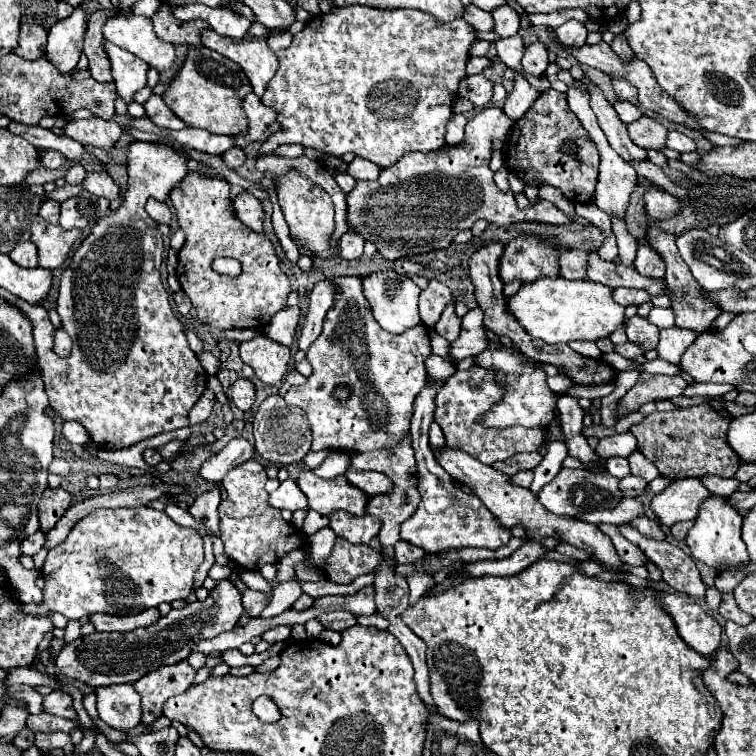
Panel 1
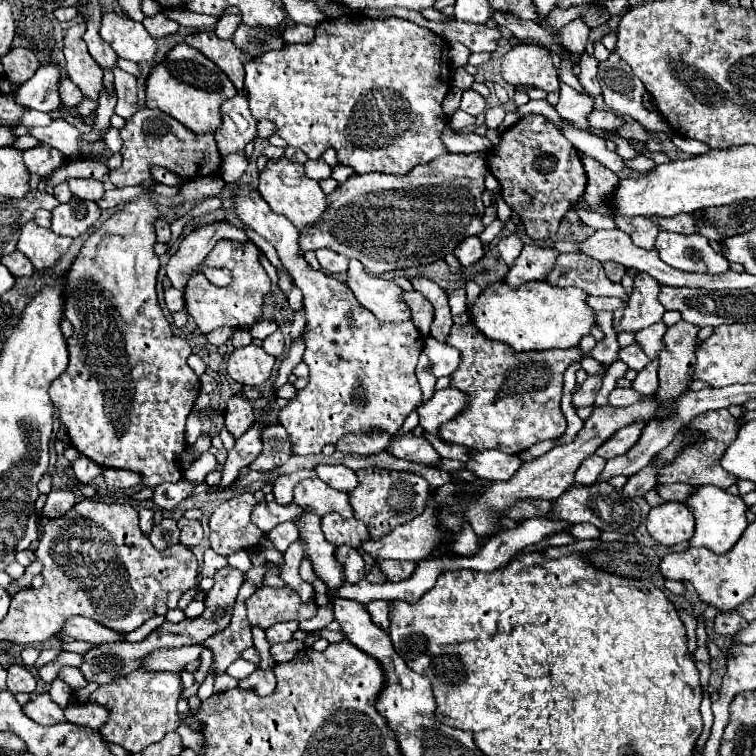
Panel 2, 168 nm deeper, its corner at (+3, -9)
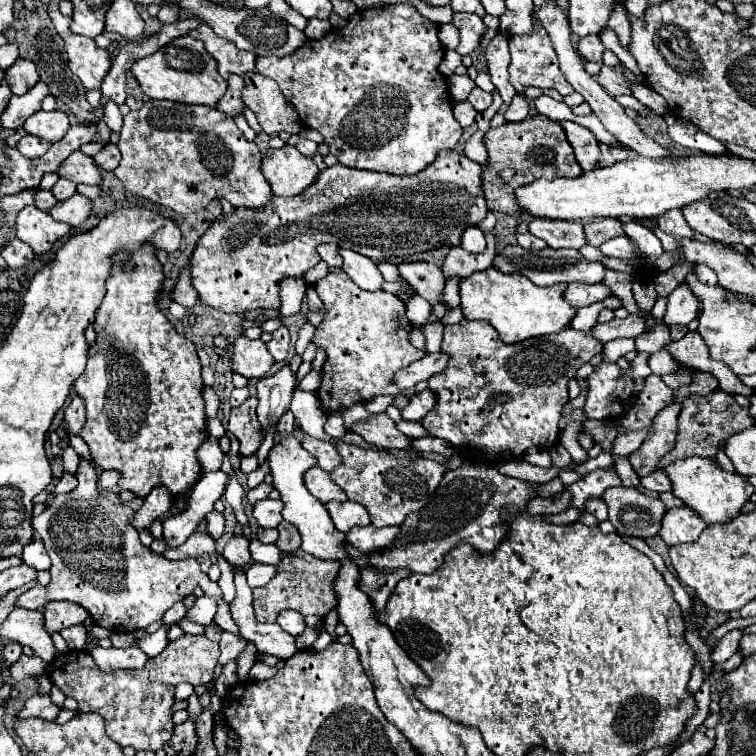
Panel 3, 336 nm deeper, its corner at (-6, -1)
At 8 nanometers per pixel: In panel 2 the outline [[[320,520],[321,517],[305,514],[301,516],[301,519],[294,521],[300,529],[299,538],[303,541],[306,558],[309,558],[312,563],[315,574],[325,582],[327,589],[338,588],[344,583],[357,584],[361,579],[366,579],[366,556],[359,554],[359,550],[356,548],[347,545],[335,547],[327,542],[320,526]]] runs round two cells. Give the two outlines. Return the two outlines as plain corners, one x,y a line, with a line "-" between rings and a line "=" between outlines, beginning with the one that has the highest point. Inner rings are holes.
305,514
295,520
300,529
300,539
305,547
306,558
315,569
315,574
325,582
327,589
335,589
345,583
342,566
334,558
335,546
326,541
320,526
321,517
=
347,545
336,546
334,558
342,566
342,578
345,583
357,584
361,579
366,579
367,558
365,555
359,554
359,550
356,548

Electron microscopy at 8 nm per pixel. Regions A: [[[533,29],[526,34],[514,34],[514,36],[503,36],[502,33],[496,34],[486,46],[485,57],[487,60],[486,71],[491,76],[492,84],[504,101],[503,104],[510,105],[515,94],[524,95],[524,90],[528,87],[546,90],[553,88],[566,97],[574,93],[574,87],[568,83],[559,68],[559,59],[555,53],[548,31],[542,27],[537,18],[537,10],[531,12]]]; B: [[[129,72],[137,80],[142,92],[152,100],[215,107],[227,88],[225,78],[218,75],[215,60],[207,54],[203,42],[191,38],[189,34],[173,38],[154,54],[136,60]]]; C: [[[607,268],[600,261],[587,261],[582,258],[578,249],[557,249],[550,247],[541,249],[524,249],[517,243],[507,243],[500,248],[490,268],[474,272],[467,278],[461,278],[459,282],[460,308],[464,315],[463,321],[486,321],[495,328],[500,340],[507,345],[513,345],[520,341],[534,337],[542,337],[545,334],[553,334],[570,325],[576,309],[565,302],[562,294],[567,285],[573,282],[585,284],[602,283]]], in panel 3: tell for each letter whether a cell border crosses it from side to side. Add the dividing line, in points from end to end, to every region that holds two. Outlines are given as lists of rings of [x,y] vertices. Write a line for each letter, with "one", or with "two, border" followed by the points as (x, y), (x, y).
A: two, border (509, 37), (507, 39), (510, 56), (508, 80), (509, 84), (517, 92)
B: one
C: two, border (491, 267), (504, 273), (520, 273), (537, 285), (559, 282), (566, 285)

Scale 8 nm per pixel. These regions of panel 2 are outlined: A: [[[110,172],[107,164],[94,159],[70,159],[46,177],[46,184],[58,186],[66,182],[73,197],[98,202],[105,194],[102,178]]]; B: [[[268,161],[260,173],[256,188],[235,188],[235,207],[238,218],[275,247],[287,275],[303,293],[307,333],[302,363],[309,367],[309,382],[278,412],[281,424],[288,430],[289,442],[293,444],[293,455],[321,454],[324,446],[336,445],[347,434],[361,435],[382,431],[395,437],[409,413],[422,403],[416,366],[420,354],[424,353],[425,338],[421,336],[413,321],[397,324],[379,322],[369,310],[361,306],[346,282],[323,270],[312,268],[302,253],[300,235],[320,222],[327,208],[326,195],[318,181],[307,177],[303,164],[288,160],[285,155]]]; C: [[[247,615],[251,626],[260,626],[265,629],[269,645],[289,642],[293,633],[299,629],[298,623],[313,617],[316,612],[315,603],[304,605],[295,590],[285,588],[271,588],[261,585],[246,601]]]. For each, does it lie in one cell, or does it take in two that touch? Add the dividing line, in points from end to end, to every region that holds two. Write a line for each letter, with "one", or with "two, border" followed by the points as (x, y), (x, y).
A: two, border (65, 181), (70, 177), (93, 178), (100, 181)
B: two, border (256, 188), (266, 203), (274, 211), (284, 215), (300, 234)
C: two, border (297, 623), (293, 620), (278, 621), (265, 629)

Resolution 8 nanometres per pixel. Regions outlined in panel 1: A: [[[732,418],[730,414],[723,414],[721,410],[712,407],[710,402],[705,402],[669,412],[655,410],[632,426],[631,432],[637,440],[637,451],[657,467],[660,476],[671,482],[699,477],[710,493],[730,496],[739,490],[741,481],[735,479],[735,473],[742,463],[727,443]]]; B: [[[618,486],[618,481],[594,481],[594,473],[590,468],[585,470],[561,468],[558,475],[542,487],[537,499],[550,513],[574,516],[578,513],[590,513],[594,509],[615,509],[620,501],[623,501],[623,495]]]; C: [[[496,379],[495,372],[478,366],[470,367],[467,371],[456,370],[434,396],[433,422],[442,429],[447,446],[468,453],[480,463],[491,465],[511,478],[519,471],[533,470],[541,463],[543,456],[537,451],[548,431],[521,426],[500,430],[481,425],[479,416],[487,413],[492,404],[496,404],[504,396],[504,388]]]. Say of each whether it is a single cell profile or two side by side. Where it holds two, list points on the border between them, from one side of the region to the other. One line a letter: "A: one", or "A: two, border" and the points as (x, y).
A: two, border (699, 477), (706, 473), (734, 477)
B: one
C: two, border (536, 452), (517, 452), (507, 459), (497, 460), (491, 465)

